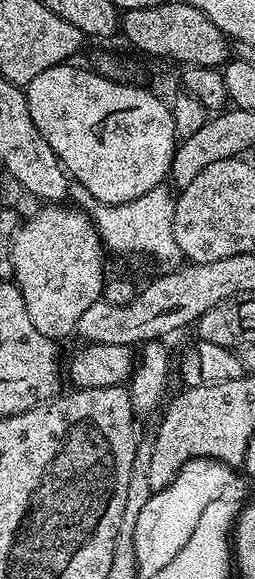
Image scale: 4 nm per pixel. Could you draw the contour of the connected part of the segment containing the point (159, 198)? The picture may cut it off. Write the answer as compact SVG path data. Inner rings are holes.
M74 184L72 200L81 208L96 226L98 237L111 253L123 252L126 256L151 256L154 260L170 266L174 259L182 256L180 246L176 246L174 237L174 201L175 193L169 192L166 186L148 190L148 194L140 194L140 198L132 198L132 202L109 204L100 202L100 198L92 198L85 186Z

